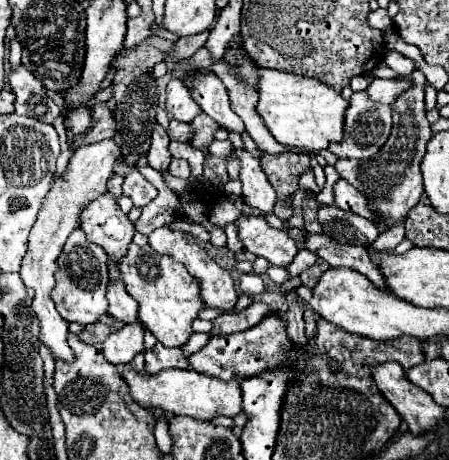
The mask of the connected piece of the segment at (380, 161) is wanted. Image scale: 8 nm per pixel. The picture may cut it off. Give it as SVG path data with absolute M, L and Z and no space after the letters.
M413 70L407 76L397 76L401 80L409 80L411 88L407 88L393 104L393 130L383 148L367 160L337 160L335 170L341 178L345 178L351 186L367 196L367 204L375 214L375 226L379 232L391 230L397 222L403 222L409 210L419 202L423 194L423 176L421 176L421 160L427 150L427 142L431 138L431 128L425 116L425 76L421 70Z

